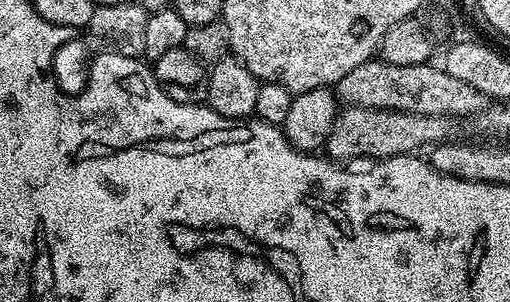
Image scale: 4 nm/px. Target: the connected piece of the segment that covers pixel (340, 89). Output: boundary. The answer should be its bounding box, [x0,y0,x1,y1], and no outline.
[336,59,488,119]

